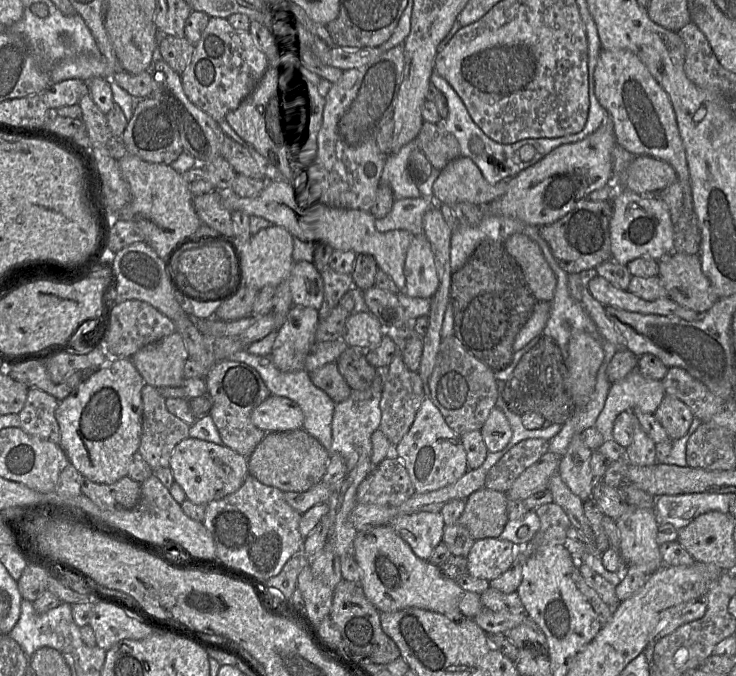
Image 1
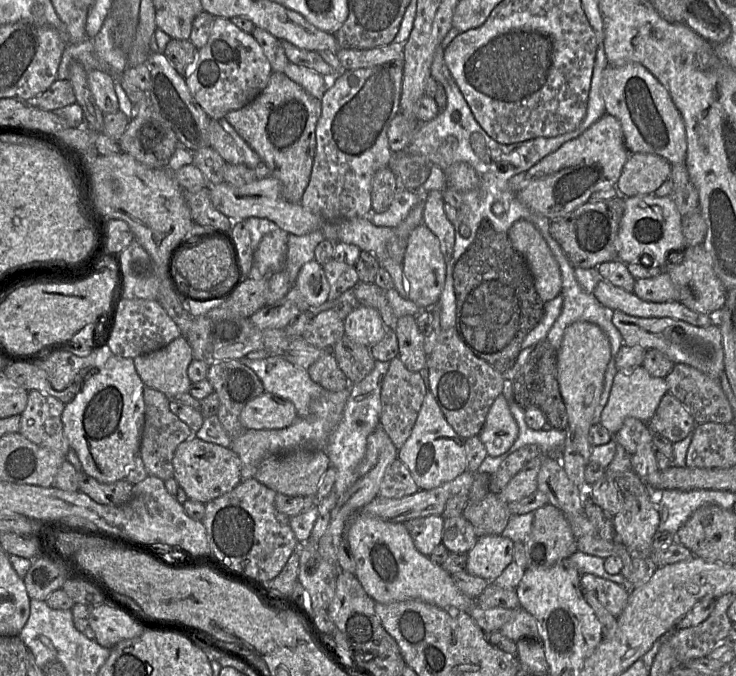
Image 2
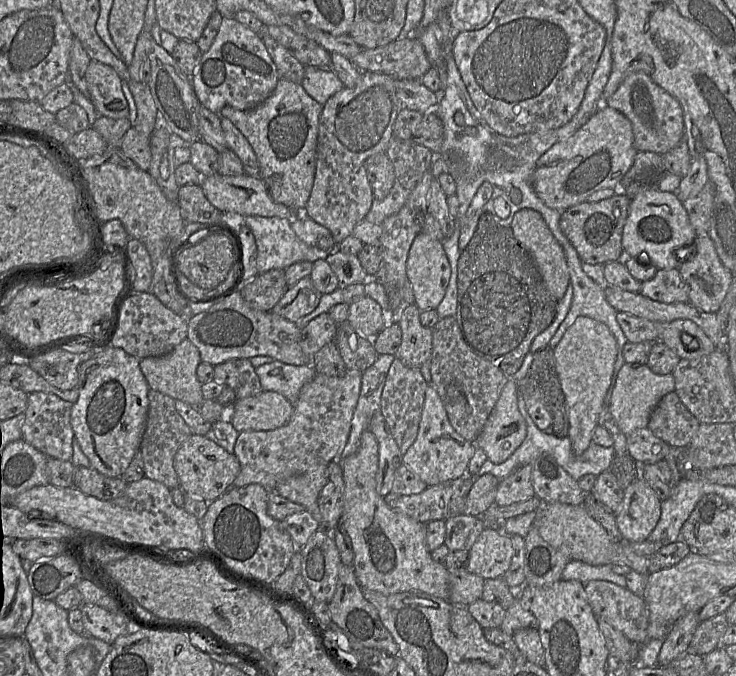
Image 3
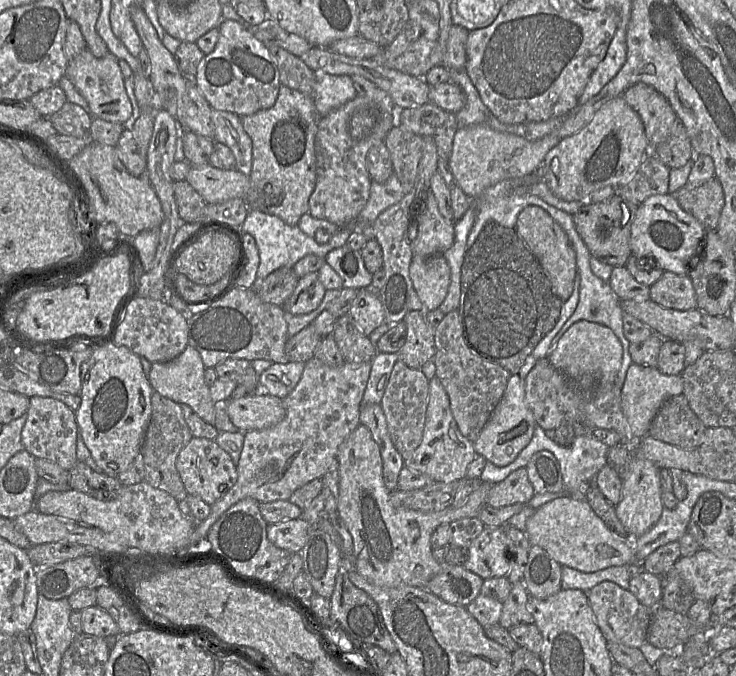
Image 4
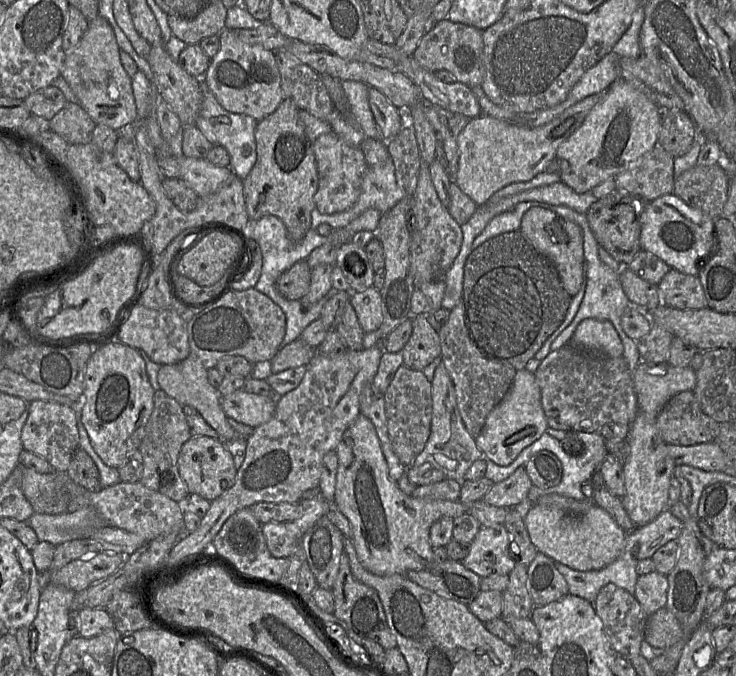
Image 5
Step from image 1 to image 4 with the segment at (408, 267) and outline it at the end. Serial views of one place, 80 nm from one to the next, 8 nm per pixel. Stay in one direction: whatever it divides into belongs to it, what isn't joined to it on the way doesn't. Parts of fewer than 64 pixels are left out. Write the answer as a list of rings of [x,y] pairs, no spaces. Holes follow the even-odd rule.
[[[441,254],[413,256],[409,275],[425,311],[435,310],[445,299],[450,283],[450,267]]]

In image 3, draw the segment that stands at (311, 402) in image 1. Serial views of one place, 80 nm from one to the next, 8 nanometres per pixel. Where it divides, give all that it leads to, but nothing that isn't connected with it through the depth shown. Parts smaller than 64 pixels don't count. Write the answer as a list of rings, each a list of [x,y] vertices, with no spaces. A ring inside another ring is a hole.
[[[273,360],[255,368],[263,391],[277,392],[294,404],[302,387],[317,374],[310,364],[295,366]]]

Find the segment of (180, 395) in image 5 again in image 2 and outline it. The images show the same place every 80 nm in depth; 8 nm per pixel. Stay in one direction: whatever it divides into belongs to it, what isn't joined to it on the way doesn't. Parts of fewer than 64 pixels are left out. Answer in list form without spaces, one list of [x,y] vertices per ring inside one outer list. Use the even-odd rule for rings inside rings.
[[[182,335],[161,349],[133,358],[144,385],[164,393],[168,399],[189,391],[192,382],[187,368],[192,360],[192,348]]]

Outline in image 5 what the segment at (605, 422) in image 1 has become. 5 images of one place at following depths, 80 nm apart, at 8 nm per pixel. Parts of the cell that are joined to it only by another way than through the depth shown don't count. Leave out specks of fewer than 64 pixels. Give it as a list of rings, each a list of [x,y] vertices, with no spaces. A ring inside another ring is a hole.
[[[640,362],[632,372],[638,411],[657,417],[675,395],[692,391],[696,386],[696,371],[689,367],[673,367],[667,363]]]

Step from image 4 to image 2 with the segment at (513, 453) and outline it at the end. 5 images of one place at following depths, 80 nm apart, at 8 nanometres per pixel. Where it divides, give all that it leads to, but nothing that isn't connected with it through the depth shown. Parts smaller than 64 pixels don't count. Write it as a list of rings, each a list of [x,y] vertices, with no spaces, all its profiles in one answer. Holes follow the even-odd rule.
[[[501,393],[491,405],[479,437],[488,455],[497,457],[511,448],[518,433],[518,425]]]

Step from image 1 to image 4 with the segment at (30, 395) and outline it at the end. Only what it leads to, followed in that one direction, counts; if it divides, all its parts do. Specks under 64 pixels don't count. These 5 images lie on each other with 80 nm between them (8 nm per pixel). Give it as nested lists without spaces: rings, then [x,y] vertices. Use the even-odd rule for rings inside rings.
[[[32,396],[29,398],[26,414],[27,419],[21,432],[23,448],[33,457],[50,460],[69,471],[78,461],[76,456],[77,423],[75,411],[57,399]]]

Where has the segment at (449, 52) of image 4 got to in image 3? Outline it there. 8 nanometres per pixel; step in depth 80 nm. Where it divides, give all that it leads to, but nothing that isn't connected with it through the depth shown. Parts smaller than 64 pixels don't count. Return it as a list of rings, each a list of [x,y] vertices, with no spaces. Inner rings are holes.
[[[418,38],[394,40],[387,45],[363,49],[351,58],[360,71],[384,73],[395,79],[419,79],[431,63]]]

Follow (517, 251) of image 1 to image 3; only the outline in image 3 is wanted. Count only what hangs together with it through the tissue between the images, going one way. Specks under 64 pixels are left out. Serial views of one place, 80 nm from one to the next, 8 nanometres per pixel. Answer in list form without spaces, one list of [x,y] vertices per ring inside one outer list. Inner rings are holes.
[[[524,208],[514,215],[511,227],[516,240],[533,259],[551,296],[556,300],[561,299],[570,283],[567,261],[562,246],[550,231],[542,215],[531,208]]]

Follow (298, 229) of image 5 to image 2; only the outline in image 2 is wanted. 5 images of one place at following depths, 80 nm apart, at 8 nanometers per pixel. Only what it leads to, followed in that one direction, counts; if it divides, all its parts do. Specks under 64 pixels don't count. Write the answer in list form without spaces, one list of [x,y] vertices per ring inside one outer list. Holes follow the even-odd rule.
[[[272,72],[267,86],[249,104],[226,113],[224,119],[268,166],[281,183],[281,195],[291,203],[301,203],[309,183],[316,153],[316,125],[321,100],[309,94],[283,72]]]

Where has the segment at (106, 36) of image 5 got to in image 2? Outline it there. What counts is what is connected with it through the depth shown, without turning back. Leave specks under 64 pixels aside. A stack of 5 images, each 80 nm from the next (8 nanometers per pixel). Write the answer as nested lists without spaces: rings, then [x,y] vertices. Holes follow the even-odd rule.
[[[93,69],[87,71],[87,81],[98,108],[104,114],[115,113],[119,110],[113,75],[107,71]]]

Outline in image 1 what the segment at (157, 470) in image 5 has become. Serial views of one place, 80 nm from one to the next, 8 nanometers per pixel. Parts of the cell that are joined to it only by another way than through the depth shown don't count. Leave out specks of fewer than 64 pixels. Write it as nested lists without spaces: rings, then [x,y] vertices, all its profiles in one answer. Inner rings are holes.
[[[144,384],[142,433],[138,452],[152,470],[168,467],[174,447],[189,437],[189,425],[171,414],[156,387]]]

